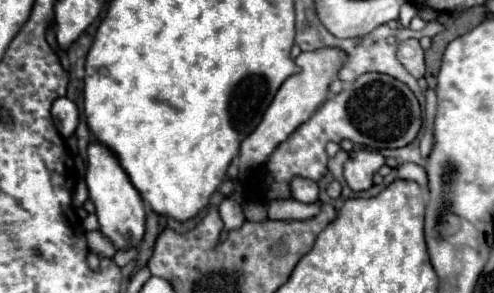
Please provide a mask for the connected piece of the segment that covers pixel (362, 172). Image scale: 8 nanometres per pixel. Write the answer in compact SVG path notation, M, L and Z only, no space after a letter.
M354 151L344 165L344 179L352 191L366 191L372 187L372 177L382 165L384 157L378 151Z

